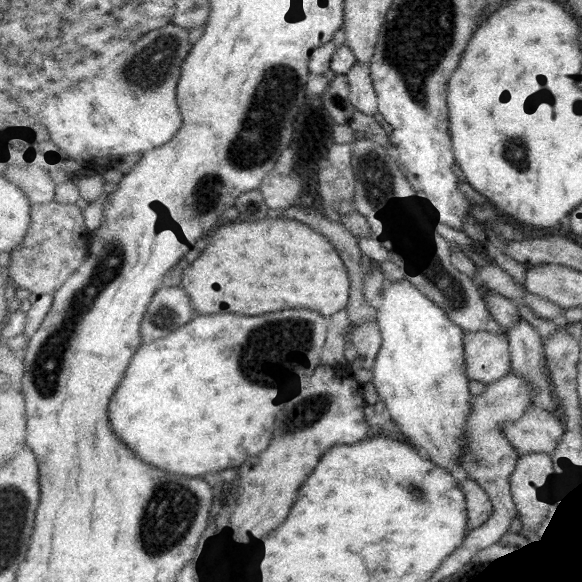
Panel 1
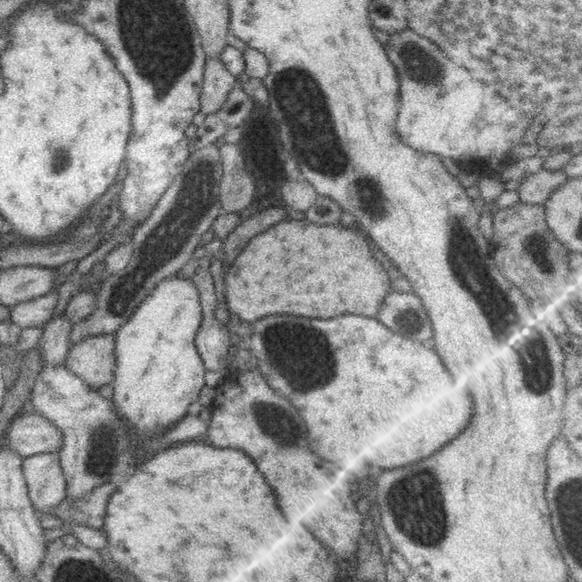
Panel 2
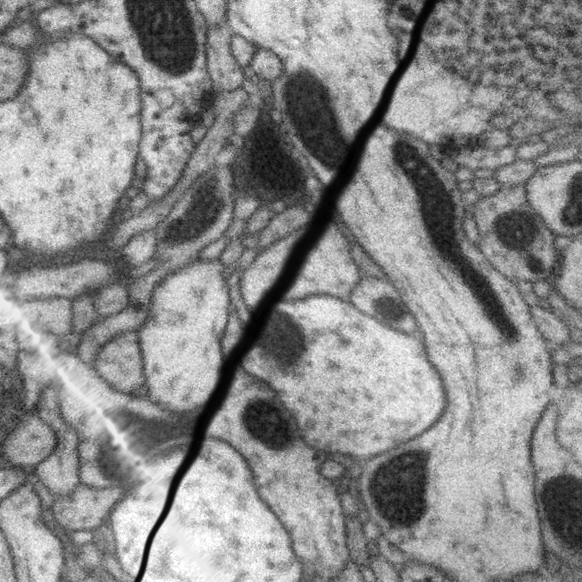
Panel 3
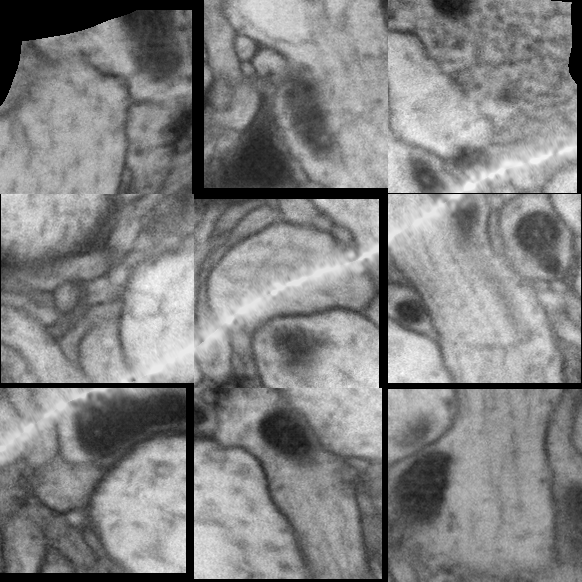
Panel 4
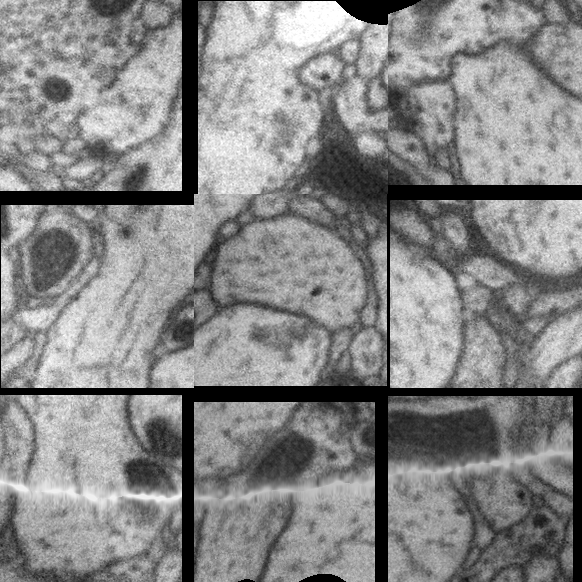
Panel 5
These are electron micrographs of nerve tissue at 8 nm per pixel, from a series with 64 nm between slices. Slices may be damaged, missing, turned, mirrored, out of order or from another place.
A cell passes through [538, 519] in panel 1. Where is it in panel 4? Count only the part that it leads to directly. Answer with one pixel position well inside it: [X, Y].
[41, 434]

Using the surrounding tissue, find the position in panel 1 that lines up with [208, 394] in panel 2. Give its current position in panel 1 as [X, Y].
[369, 391]

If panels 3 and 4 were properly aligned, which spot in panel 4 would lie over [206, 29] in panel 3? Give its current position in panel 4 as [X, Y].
[208, 26]

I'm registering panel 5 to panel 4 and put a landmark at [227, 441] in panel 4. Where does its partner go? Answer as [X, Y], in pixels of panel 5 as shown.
[345, 461]

